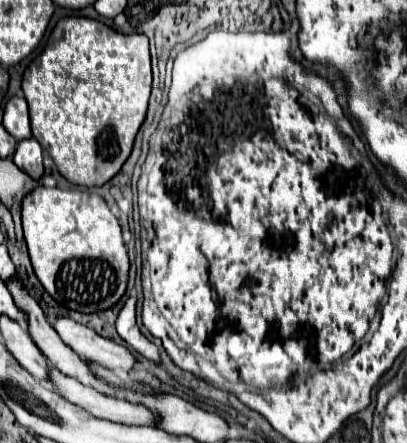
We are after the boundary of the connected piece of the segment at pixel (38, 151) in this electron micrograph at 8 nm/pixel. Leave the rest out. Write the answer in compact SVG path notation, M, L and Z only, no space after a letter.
M34 137L20 141L12 159L34 181L38 181L42 177L42 173L44 173L44 167L42 167L42 147L40 147L40 143Z

